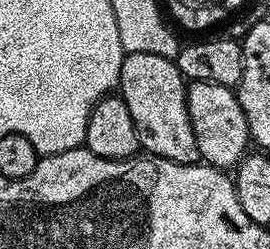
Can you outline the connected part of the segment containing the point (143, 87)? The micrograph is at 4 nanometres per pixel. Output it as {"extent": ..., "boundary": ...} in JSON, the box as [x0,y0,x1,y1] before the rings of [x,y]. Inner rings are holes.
{"extent":[119,53,199,165],"boundary":[[[126,53],[121,64],[119,95],[123,103],[127,103],[127,111],[131,111],[131,119],[135,119],[135,131],[146,154],[162,157],[180,165],[192,165],[199,158],[199,147],[195,143],[195,131],[191,127],[191,119],[187,111],[187,79],[179,71],[177,62],[161,55]]]}

